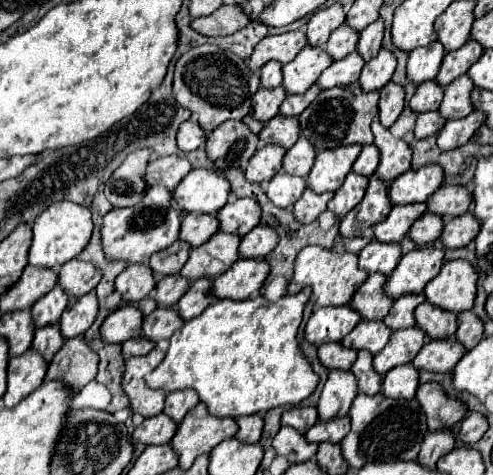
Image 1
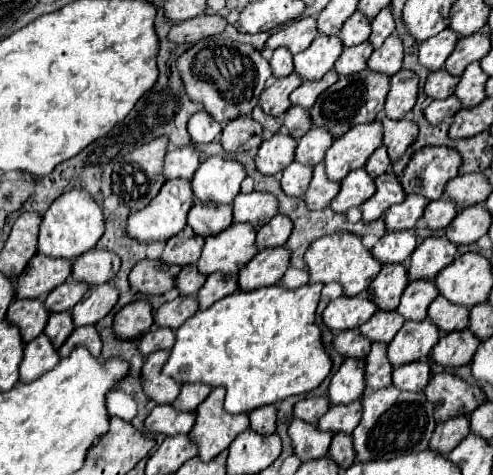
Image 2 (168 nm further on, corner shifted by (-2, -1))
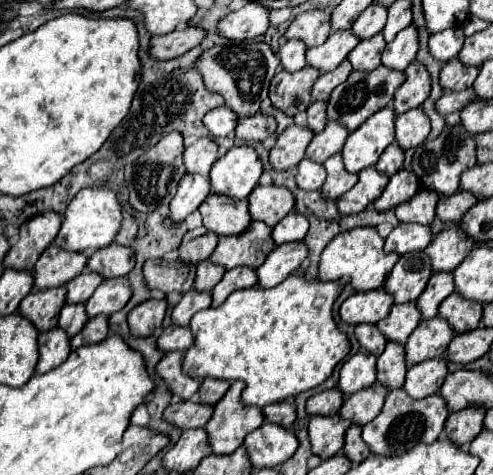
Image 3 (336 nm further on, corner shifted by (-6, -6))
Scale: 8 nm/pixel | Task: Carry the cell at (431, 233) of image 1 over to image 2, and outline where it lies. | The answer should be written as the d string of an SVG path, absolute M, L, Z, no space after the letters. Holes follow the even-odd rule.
M447 196L447 198L439 198L439 200L429 202L425 208L423 220L431 230L441 230L453 222L457 212L459 212L459 208L455 206L455 200Z

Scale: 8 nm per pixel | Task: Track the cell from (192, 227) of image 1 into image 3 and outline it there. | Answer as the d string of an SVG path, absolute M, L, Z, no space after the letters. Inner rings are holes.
M211 193L199 207L203 225L217 235L239 235L251 223L247 213L247 199L229 199Z

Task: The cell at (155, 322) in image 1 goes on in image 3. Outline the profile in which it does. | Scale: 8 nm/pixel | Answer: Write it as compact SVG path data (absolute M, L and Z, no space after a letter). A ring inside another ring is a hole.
M191 289L189 293L185 293L181 297L181 301L173 307L171 311L171 321L173 325L181 325L181 327L187 327L191 317L201 311L201 309L207 309L211 307L211 293L199 293L195 289Z

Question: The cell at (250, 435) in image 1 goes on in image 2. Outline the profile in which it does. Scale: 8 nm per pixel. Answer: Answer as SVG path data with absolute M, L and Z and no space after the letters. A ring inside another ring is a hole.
M261 406L249 414L251 428L259 434L271 434L277 426L277 408L275 406Z

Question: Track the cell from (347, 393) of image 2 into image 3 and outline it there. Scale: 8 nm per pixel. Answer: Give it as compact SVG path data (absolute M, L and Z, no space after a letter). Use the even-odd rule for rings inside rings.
M359 351L357 355L345 361L339 375L339 391L345 399L375 383L375 361L377 357L365 351Z

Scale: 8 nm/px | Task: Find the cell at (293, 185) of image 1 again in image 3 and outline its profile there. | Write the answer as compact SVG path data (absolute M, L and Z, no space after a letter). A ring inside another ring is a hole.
M303 159L297 167L297 185L303 191L317 191L325 183L325 169L319 163L313 163L311 159Z

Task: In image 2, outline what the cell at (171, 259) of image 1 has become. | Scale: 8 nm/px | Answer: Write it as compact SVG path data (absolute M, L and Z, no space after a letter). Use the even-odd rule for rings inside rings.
M185 226L179 234L175 234L173 238L167 240L161 260L165 264L179 264L179 266L193 264L199 260L203 244L205 244L205 238L193 234L193 230L189 226Z

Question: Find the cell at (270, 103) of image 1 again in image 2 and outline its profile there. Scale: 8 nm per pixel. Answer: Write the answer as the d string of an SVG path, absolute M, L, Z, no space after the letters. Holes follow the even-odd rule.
M293 72L289 74L287 78L275 78L275 82L263 90L261 94L261 108L263 112L271 114L271 116L277 116L277 118L283 118L287 108L291 106L289 102L289 94L303 82L303 78Z

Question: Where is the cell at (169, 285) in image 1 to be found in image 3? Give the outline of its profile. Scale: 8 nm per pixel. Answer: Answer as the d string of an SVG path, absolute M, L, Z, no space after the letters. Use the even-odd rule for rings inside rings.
M201 261L197 265L197 271L195 271L195 283L193 283L193 289L195 291L211 291L223 277L225 269L219 267L219 265L213 265L211 261Z

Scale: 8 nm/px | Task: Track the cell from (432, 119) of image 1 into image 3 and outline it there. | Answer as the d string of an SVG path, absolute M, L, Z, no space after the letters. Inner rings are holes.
M471 87L465 89L465 91L445 91L445 93L441 95L441 99L437 101L435 109L437 109L441 115L449 115L449 113L453 113L453 111L461 111L463 107L467 107L467 103L471 103L471 101L475 101L475 99L477 99L477 97L475 97L475 93L473 93Z

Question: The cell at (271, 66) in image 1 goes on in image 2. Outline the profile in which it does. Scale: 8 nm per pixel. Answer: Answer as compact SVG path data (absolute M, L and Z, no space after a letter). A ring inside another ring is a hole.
M285 46L277 48L273 52L273 58L269 62L271 62L271 68L273 68L273 76L275 78L287 76L287 74L291 74L295 70L295 66L293 66L293 54Z

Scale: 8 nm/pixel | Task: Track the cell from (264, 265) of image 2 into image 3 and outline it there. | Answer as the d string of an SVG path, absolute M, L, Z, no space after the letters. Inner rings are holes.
M303 241L277 245L271 255L267 255L265 263L257 269L259 287L275 287L285 281L293 271L299 269L301 261L307 257L307 247Z

